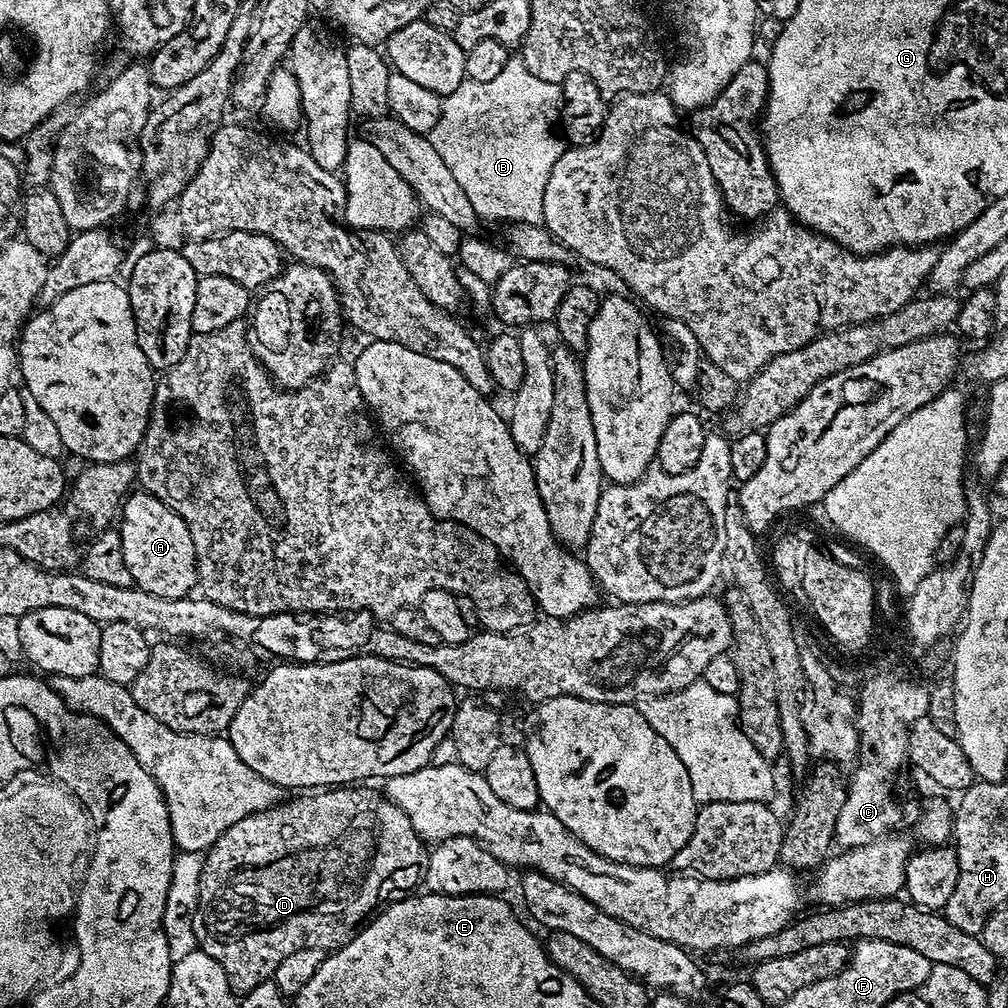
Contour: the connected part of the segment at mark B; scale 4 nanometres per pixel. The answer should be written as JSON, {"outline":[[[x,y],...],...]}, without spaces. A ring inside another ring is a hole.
{"outline":[[[514,54],[509,57],[506,68],[502,70],[502,73],[498,74],[493,81],[488,83],[474,83],[472,80],[465,79],[452,95],[443,99],[439,122],[434,126],[434,130],[431,133],[435,138],[433,139],[433,146],[443,157],[453,163],[451,167],[454,176],[456,176],[456,181],[460,183],[460,186],[462,186],[464,192],[468,195],[470,202],[472,202],[472,206],[481,214],[483,219],[488,218],[494,220],[493,222],[522,222],[526,224],[535,224],[538,218],[542,216],[543,194],[544,190],[546,190],[546,184],[548,184],[556,160],[560,158],[566,149],[565,141],[557,134],[557,131],[556,134],[552,131],[555,127],[557,129],[557,121],[560,119],[560,105],[563,101],[563,89],[558,86],[553,86],[554,85],[550,82],[538,80],[538,78],[532,76],[527,68],[525,68],[521,55]],[[544,91],[552,92],[550,104],[548,106],[548,116],[550,118],[548,120],[544,120]]]}

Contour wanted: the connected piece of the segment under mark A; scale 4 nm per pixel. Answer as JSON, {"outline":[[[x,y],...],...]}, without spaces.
{"outline":[[[143,490],[133,491],[122,505],[118,529],[122,554],[125,555],[126,566],[129,567],[135,587],[156,592],[158,598],[179,600],[182,594],[187,593],[184,591],[188,584],[197,583],[196,551],[190,530],[178,513],[167,508],[157,496]]]}

